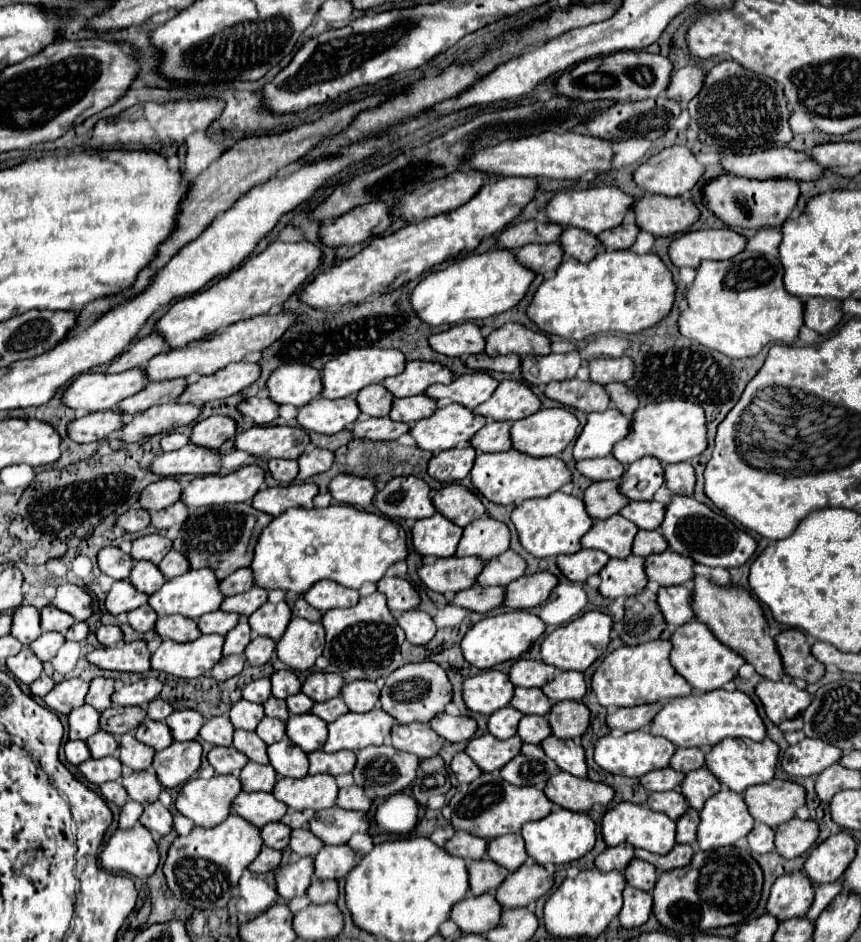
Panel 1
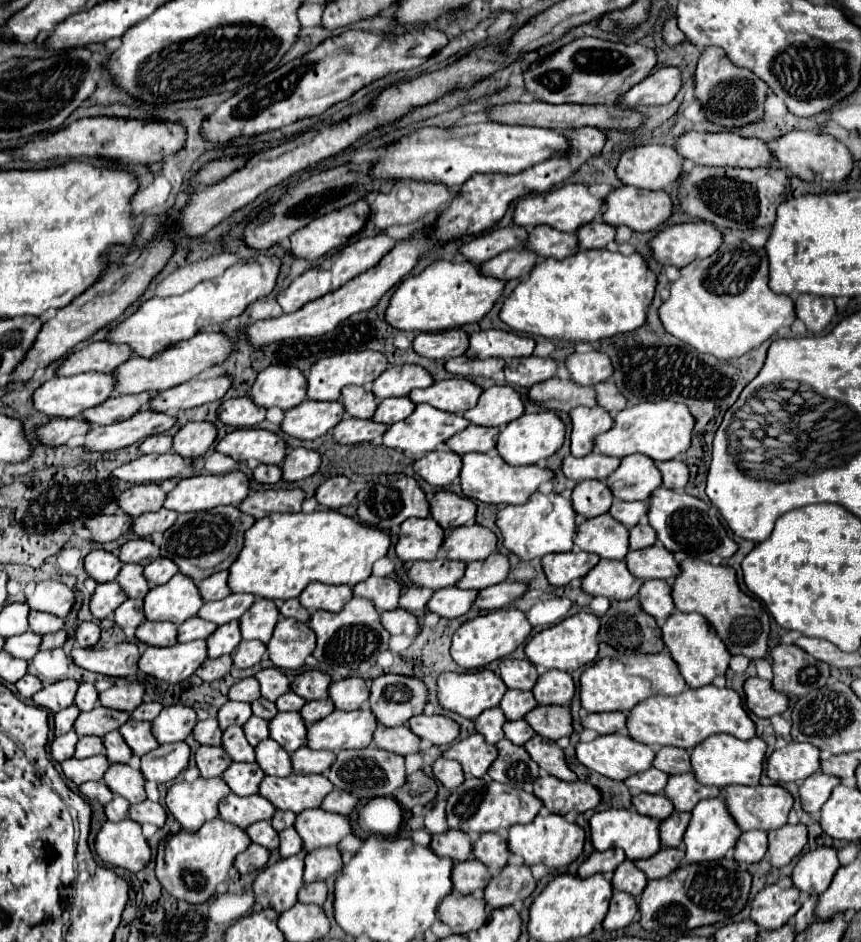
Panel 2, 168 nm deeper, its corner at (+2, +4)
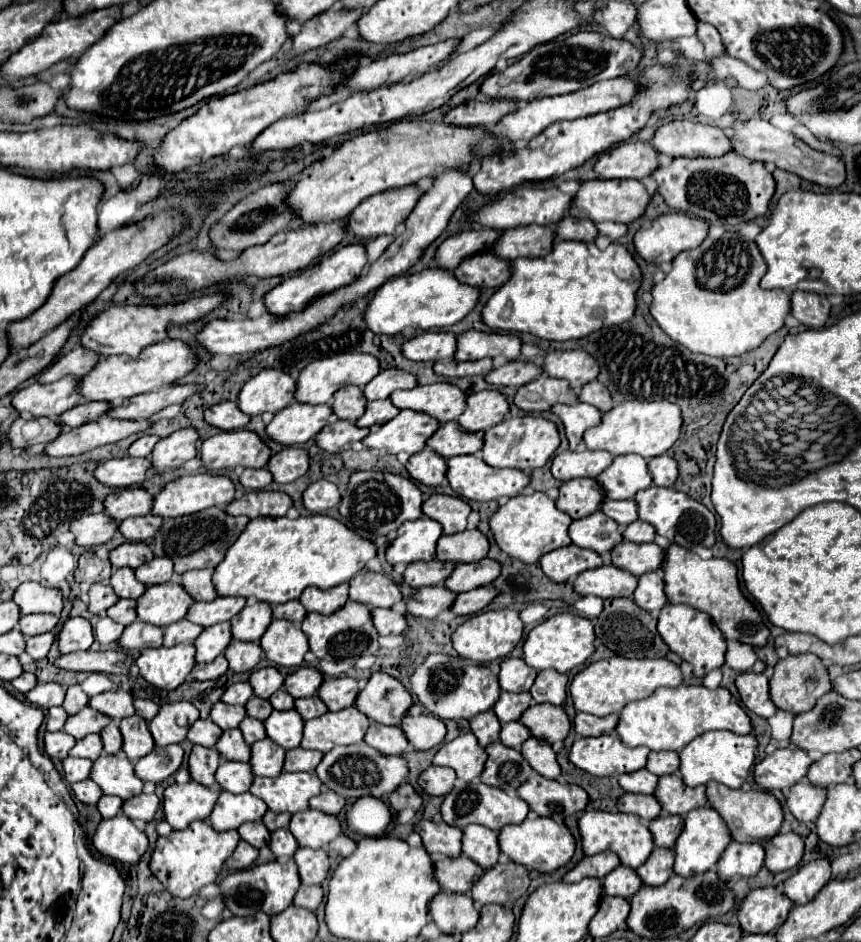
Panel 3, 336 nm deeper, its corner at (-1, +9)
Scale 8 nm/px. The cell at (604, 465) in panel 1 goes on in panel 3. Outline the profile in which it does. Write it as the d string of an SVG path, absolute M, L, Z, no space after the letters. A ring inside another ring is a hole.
M584 450L584 452L562 452L552 460L552 476L566 482L576 476L588 476L596 478L602 470L606 470L612 464L612 454L600 450Z

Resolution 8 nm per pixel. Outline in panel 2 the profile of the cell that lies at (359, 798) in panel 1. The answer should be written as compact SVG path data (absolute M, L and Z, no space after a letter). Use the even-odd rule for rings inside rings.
M333 789L321 803L321 809L331 811L331 813L341 813L341 815L351 815L357 807L359 799L351 795L345 789Z

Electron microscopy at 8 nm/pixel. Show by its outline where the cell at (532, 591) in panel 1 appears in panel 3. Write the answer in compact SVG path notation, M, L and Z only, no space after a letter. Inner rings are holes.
M482 586L482 588L470 590L468 594L458 594L454 604L450 606L450 612L454 616L472 616L484 610L494 600L494 596L496 592L492 590L492 586Z

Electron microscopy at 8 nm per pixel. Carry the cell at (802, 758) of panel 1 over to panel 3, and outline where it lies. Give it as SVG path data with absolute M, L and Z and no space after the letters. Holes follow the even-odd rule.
M794 746L780 748L754 766L754 782L762 786L764 792L784 790L798 784L810 764L812 760L804 750Z

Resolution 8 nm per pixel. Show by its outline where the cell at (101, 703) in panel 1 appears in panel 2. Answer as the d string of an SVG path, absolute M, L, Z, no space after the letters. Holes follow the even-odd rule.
M81 683L77 697L75 697L75 705L81 711L91 711L91 709L95 709L97 701L99 701L99 693L97 693L95 685L93 683Z

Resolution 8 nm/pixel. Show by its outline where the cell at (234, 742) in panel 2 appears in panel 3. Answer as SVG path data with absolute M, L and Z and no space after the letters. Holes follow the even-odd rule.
M238 728L222 732L220 740L216 742L216 750L224 760L238 760L238 762L248 762L250 758L250 746L244 742L242 734Z

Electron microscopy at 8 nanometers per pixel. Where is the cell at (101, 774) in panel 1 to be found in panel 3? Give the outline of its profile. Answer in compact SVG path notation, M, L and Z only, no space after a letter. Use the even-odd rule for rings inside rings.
M66 758L64 762L64 780L68 784L72 782L80 782L80 780L86 780L88 774L90 774L90 766L92 762L90 760L82 760L82 758Z

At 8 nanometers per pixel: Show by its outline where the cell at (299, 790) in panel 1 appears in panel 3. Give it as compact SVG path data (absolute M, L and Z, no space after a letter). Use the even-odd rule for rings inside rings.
M282 772L276 778L254 778L250 792L262 798L268 810L280 812L302 812L308 808L308 800L320 794L322 782L310 772Z

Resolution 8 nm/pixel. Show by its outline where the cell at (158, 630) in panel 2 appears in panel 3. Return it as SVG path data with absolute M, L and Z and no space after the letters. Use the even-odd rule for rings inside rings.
M136 620L124 628L118 638L118 646L124 650L144 650L144 648L160 648L164 630L158 626L144 626L144 622Z

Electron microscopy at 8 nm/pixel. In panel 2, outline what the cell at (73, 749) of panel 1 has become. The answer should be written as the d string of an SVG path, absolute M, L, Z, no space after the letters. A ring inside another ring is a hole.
M69 731L69 733L65 733L65 735L55 737L53 743L51 743L51 755L53 755L53 759L59 761L59 763L63 763L65 759L73 757L77 739L79 739L79 737L77 737L75 731Z

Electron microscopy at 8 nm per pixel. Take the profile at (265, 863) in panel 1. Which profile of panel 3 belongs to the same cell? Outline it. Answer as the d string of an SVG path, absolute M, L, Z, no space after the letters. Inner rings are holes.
M240 840L234 854L224 862L224 866L228 866L230 870L244 870L244 868L250 868L256 858L258 858L258 850L248 846L248 842Z

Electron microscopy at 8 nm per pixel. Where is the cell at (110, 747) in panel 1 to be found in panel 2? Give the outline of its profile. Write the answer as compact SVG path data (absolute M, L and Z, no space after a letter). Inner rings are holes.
M79 737L75 757L85 759L85 757L99 755L99 753L105 753L105 747L103 747L103 739L101 737Z

